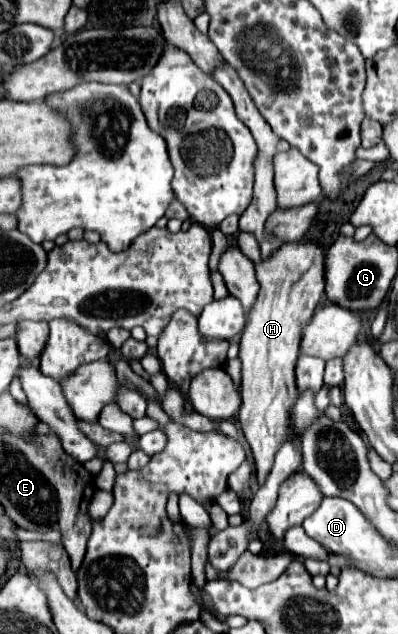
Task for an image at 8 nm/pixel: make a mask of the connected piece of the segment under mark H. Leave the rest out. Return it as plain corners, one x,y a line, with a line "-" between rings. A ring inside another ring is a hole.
308,241
286,243
272,259
256,265
256,279
260,283
260,295
240,341
242,407
238,415
256,461
258,483
262,485
274,463
276,451
284,439
288,439
288,417
298,397
294,377
302,331
324,295
324,253
318,245

